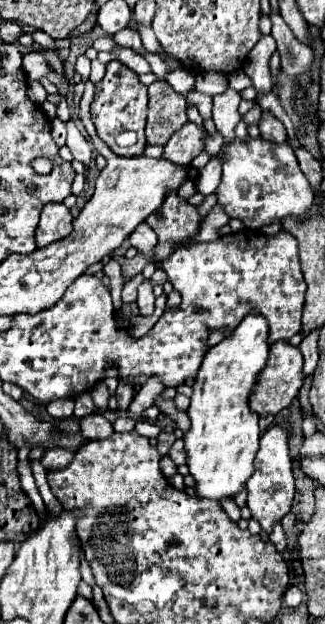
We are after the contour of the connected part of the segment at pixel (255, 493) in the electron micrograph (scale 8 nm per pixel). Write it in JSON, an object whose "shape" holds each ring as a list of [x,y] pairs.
{"shape":[[[273,425],[261,437],[261,447],[255,455],[255,473],[247,481],[247,507],[253,513],[253,519],[261,523],[261,527],[269,533],[271,525],[281,521],[281,517],[291,509],[295,483],[291,471],[291,455],[289,455],[289,425]]]}

